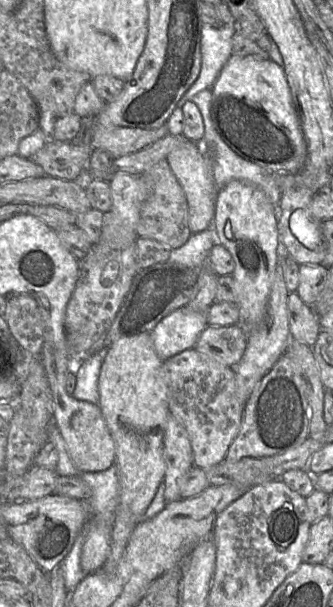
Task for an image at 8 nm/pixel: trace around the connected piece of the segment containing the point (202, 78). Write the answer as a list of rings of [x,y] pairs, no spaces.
[[[232,16],[232,20],[229,23],[224,24],[220,28],[213,28],[209,25],[203,25],[201,28],[201,53],[202,53],[202,65],[199,77],[194,84],[188,89],[179,102],[181,107],[183,103],[191,101],[193,96],[197,93],[210,88],[218,77],[218,74],[227,60],[234,54],[232,38],[237,32],[235,28],[236,19]]]

